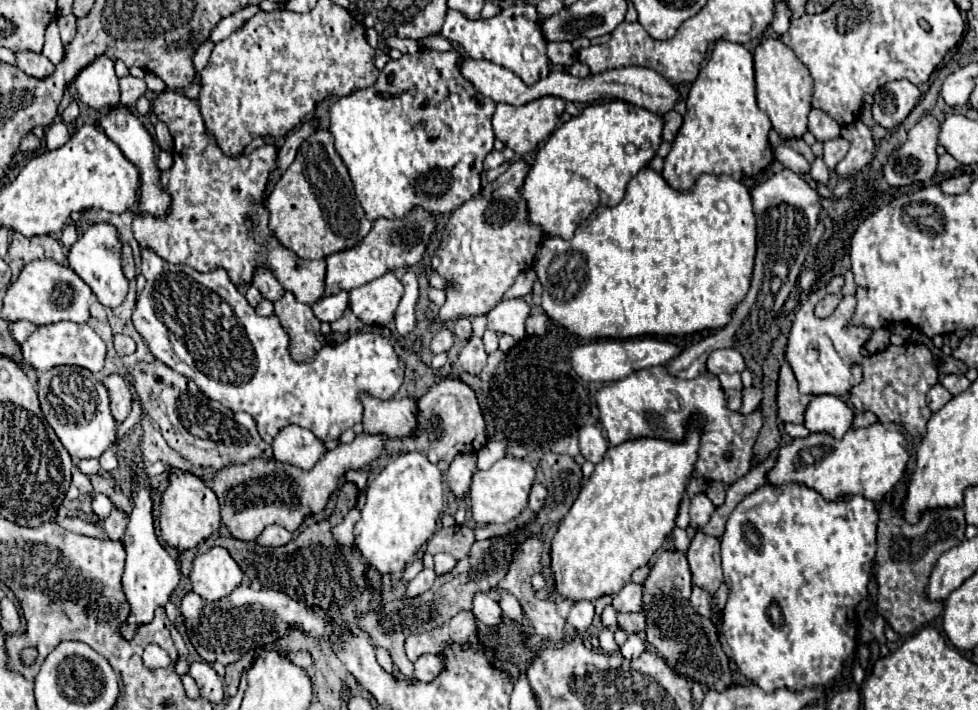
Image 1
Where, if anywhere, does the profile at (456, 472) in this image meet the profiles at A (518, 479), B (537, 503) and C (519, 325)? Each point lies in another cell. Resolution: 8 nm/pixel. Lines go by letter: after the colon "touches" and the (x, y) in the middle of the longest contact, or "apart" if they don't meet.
A: touches (470, 483)
B: apart
C: apart

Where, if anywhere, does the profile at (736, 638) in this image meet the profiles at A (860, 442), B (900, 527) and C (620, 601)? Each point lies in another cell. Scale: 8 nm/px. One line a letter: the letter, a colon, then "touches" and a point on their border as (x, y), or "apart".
A: touches (820, 493)
B: touches (876, 533)
C: apart

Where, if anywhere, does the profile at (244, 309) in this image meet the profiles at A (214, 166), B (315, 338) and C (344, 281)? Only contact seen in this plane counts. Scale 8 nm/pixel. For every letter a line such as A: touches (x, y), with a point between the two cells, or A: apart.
A: touches (192, 267)
B: touches (290, 342)
C: apart

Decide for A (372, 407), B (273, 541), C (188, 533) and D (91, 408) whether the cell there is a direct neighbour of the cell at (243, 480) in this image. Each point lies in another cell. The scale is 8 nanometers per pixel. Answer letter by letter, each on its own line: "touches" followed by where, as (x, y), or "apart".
A: touches (378, 433)
B: touches (277, 525)
C: touches (218, 503)
D: apart

